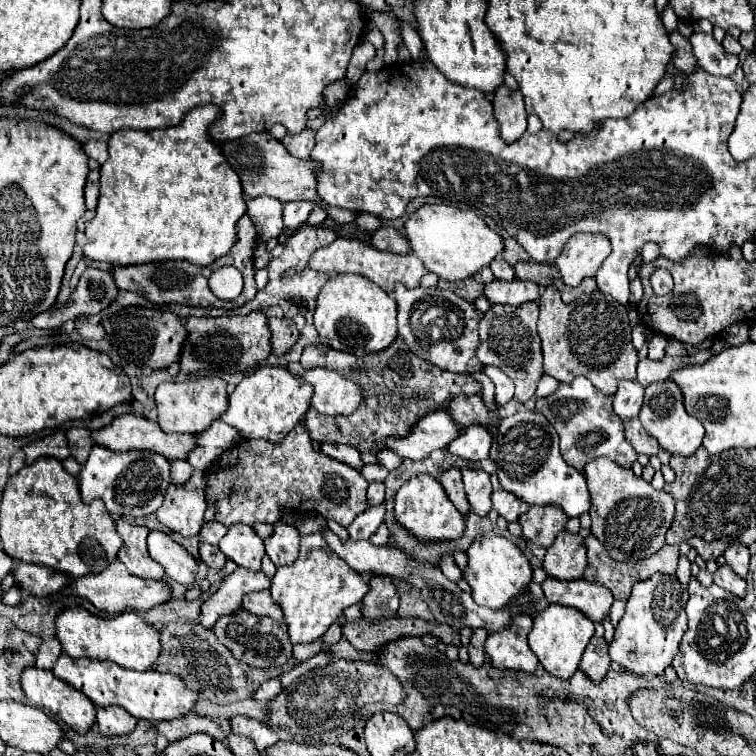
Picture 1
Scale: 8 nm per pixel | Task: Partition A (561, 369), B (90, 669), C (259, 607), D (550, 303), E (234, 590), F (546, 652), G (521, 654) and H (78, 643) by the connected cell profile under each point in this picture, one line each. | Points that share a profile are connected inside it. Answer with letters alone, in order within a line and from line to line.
A D
B
C
E
F
G
H

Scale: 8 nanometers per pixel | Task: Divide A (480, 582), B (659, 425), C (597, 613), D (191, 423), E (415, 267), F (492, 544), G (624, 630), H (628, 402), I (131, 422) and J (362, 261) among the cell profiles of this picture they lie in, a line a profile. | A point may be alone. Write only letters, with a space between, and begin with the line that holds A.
A F
B
C
D
E J
G
H
I

